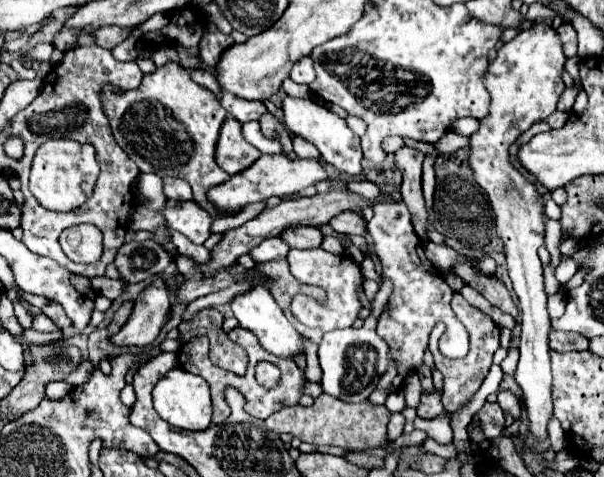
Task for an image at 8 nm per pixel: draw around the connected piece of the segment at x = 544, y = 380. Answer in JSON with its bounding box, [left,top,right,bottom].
[467,23,565,441]

